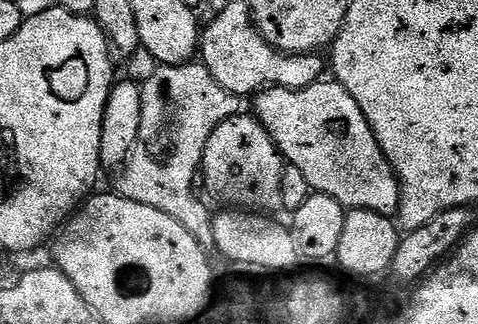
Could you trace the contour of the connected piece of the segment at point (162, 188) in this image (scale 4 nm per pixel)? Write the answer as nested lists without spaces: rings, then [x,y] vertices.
[[[200,63],[184,65],[161,65],[149,77],[149,82],[143,85],[142,93],[142,122],[139,126],[138,141],[129,153],[123,168],[120,170],[121,186],[119,192],[127,199],[135,199],[135,203],[147,203],[147,207],[155,207],[155,211],[163,211],[175,219],[175,223],[183,223],[191,235],[207,251],[216,250],[215,236],[212,231],[214,214],[193,194],[193,180],[199,177],[203,151],[207,147],[207,139],[211,139],[211,131],[219,127],[228,117],[236,117],[242,112],[242,98],[231,91],[219,87]]]

